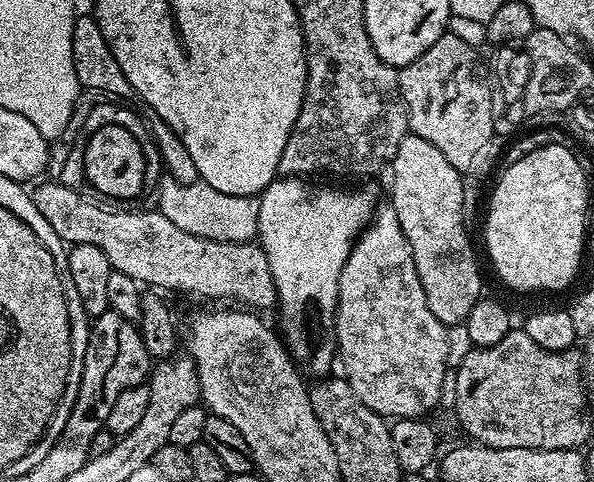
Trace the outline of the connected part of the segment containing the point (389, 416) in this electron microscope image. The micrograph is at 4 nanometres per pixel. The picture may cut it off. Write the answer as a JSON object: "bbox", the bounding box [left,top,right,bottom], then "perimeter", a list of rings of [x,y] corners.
{"bbox":[334,204,450,420],"perimeter":[[[382,204],[370,220],[370,225],[358,235],[352,252],[338,277],[338,307],[334,313],[334,340],[336,358],[342,362],[341,373],[372,412],[387,420],[421,418],[442,398],[442,385],[447,385],[446,357],[450,354],[450,342],[446,339],[448,327],[428,308],[424,300],[424,288],[420,276],[416,276],[416,260],[408,244],[408,236],[396,220],[394,207]]]}

